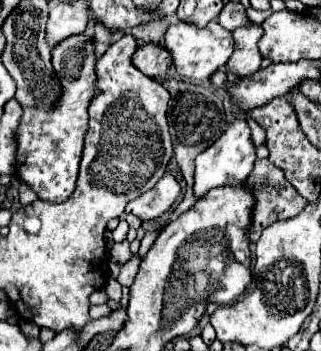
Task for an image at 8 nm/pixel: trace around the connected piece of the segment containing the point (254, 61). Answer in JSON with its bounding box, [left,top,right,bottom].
[224,24,262,78]

